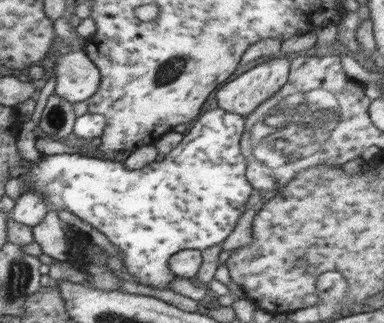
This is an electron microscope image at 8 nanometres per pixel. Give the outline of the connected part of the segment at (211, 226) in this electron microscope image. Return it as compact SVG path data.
M219 107L217 109L209 110L193 122L195 124L193 125L193 129L191 129L189 133L184 134L183 139L161 162L155 161L139 170L127 169L123 165L123 162L117 162L116 159L107 160L105 158L94 158L67 153L46 156L43 154L40 156L39 161L33 164L33 168L31 168L29 174L21 176L29 177L29 190L26 192L39 192L40 196L48 203L49 211L53 210L57 212L59 209L67 209L67 211L70 211L77 215L77 217L83 219L85 223L89 223L91 227L95 227L95 229L103 233L105 237L108 237L109 241L116 245L119 248L119 251L121 251L120 260L126 265L128 269L127 272L137 277L137 283L161 289L171 283L172 279L175 277L172 260L173 256L178 251L185 249L205 250L208 247L222 244L233 229L235 229L239 217L241 217L242 213L246 210L247 201L249 201L249 197L251 197L254 187L246 178L246 160L240 150L240 139L245 130L245 119L246 117L243 115L225 112L225 110Z

